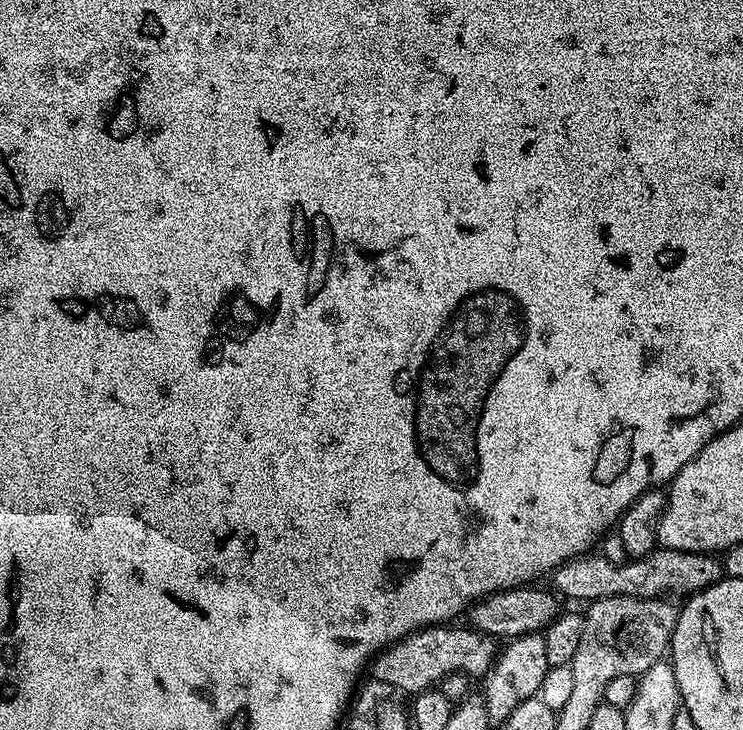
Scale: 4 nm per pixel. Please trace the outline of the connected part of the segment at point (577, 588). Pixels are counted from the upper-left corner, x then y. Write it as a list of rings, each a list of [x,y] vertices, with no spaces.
[[[657,547],[656,551],[650,554],[620,564],[608,561],[603,554],[592,555],[576,556],[553,571],[553,587],[557,593],[569,596],[572,600],[584,600],[583,602],[611,596],[637,596],[651,600],[667,596],[687,598],[722,579],[721,561],[706,552],[683,552]]]

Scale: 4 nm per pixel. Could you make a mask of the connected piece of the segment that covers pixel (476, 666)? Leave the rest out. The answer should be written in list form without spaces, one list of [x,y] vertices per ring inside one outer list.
[[[456,626],[422,628],[394,642],[389,648],[384,648],[370,661],[371,679],[386,682],[397,693],[415,694],[439,685],[446,674],[462,672],[469,678],[483,677],[498,655],[497,641],[471,626],[452,627]]]

